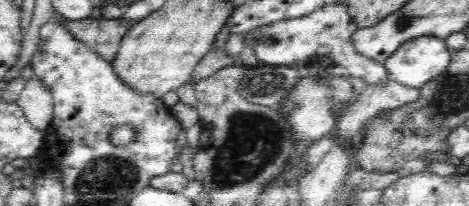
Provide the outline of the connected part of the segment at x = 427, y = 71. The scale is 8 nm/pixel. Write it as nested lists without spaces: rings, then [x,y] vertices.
[[[418,34],[405,39],[396,46],[383,61],[390,77],[408,85],[420,87],[432,76],[438,75],[451,60],[451,48],[445,38],[434,34]]]

